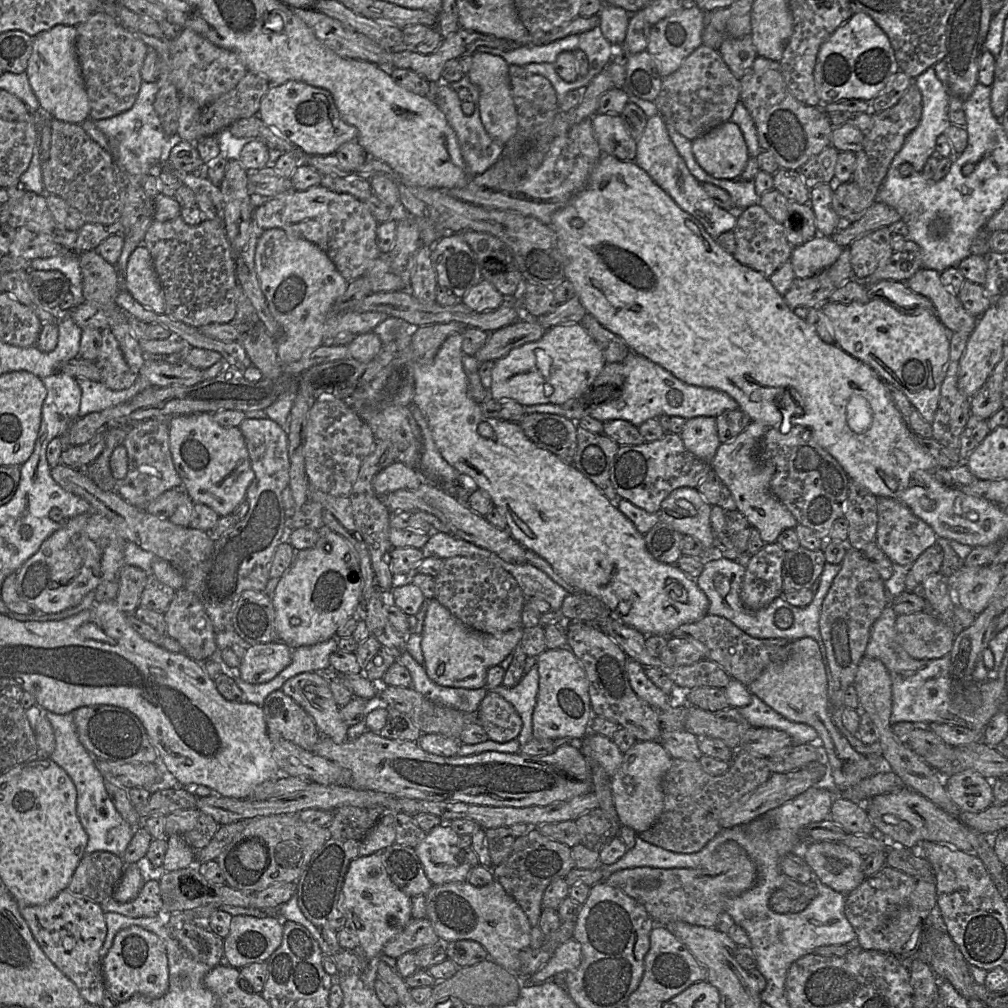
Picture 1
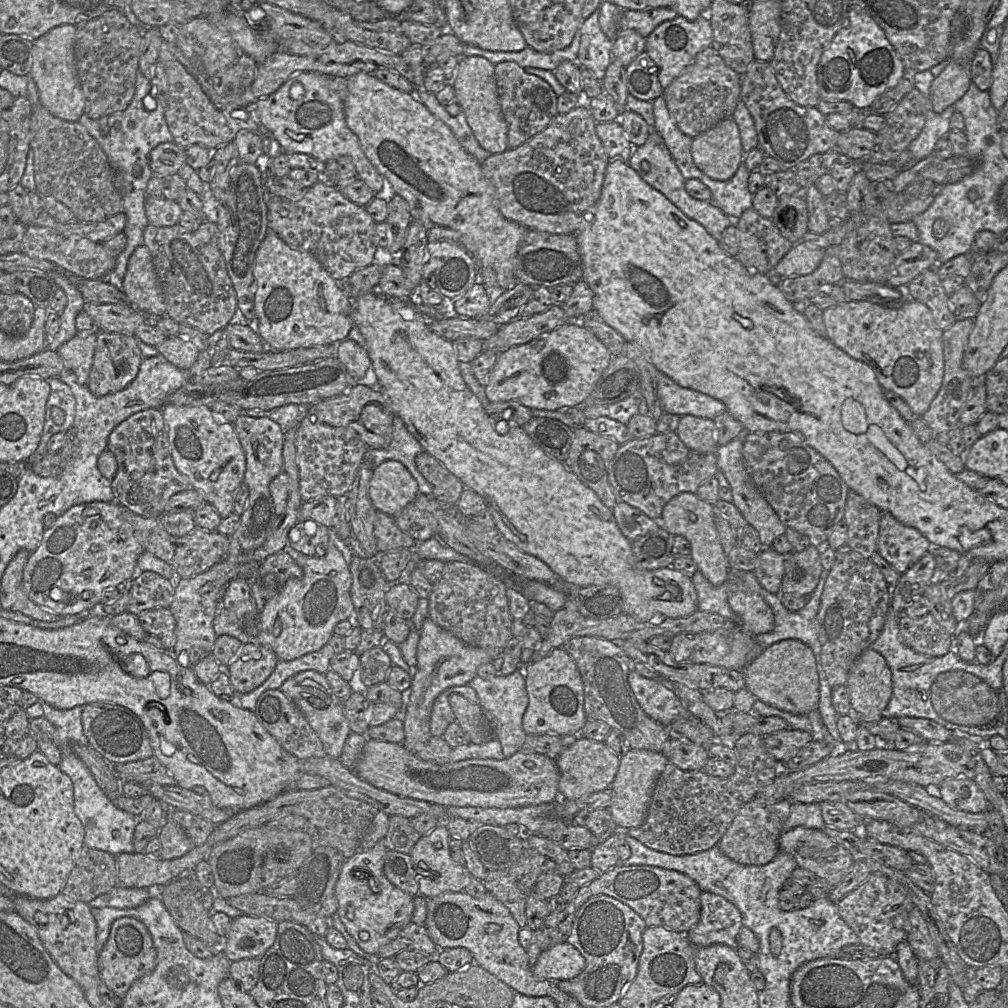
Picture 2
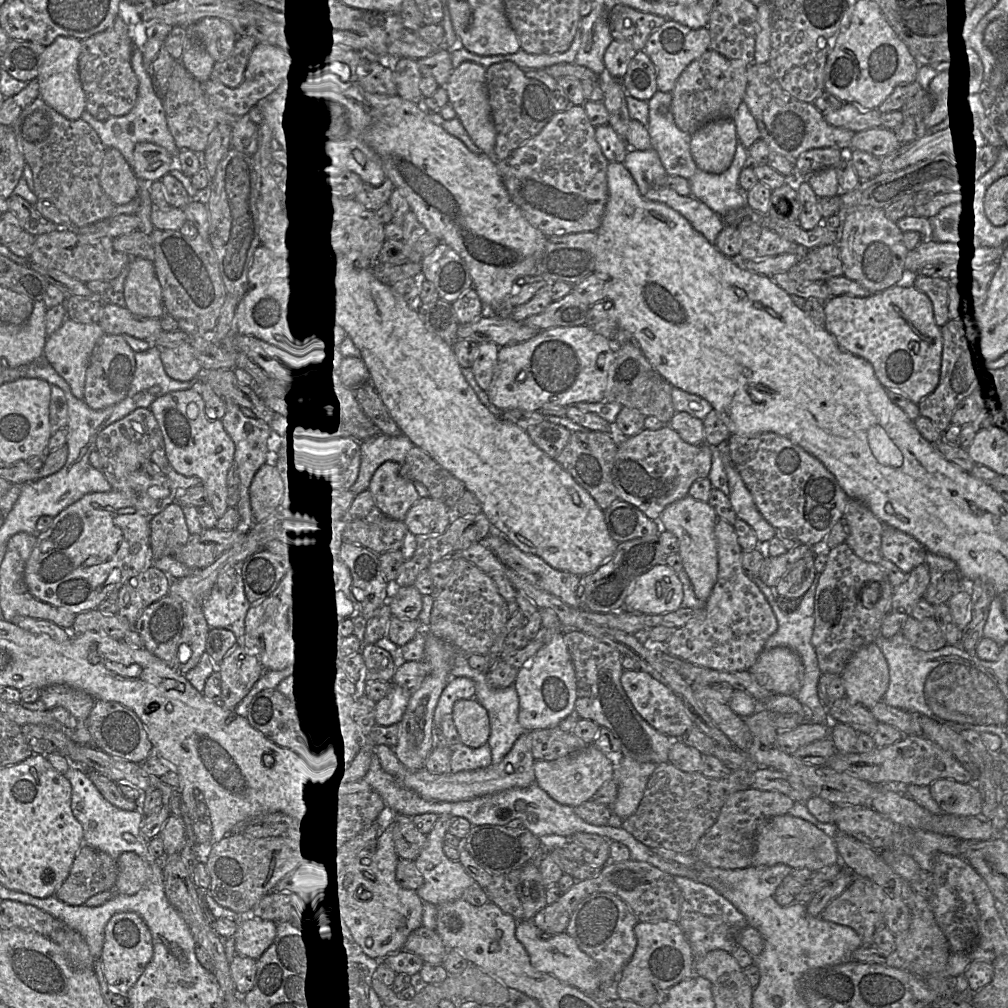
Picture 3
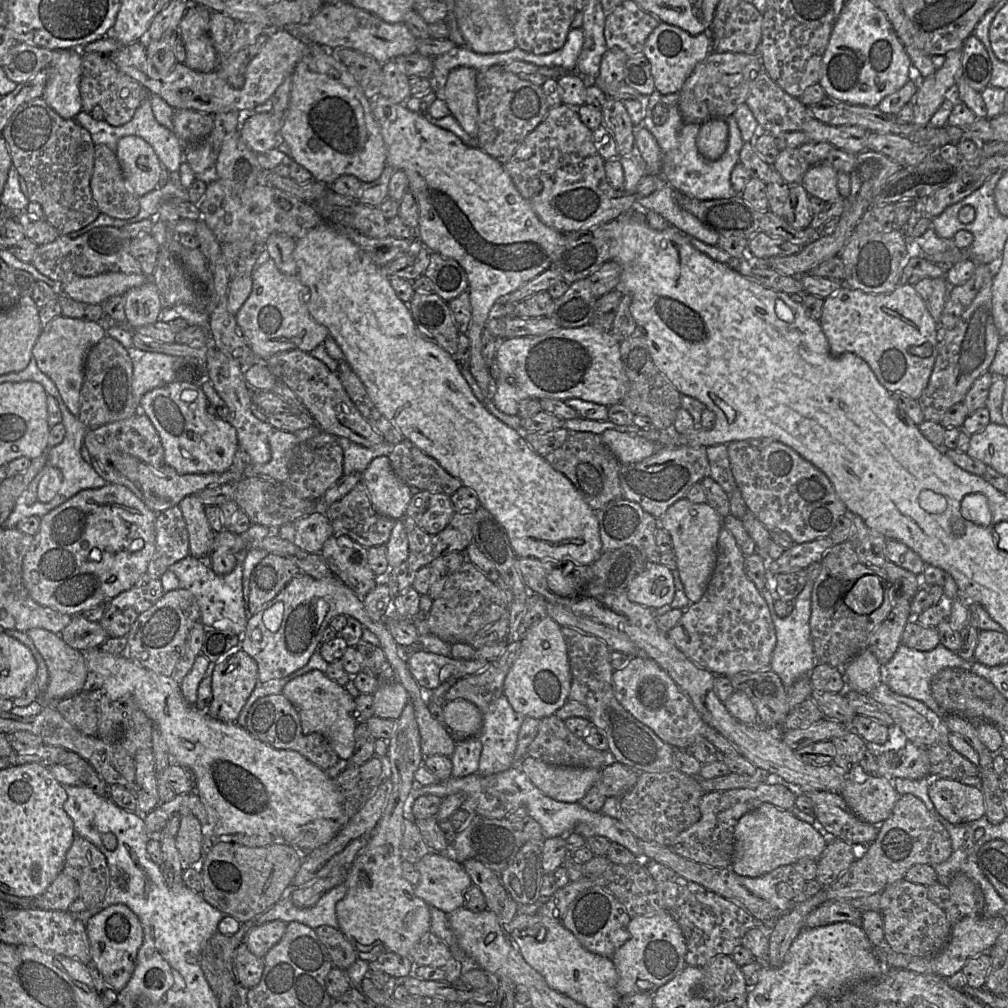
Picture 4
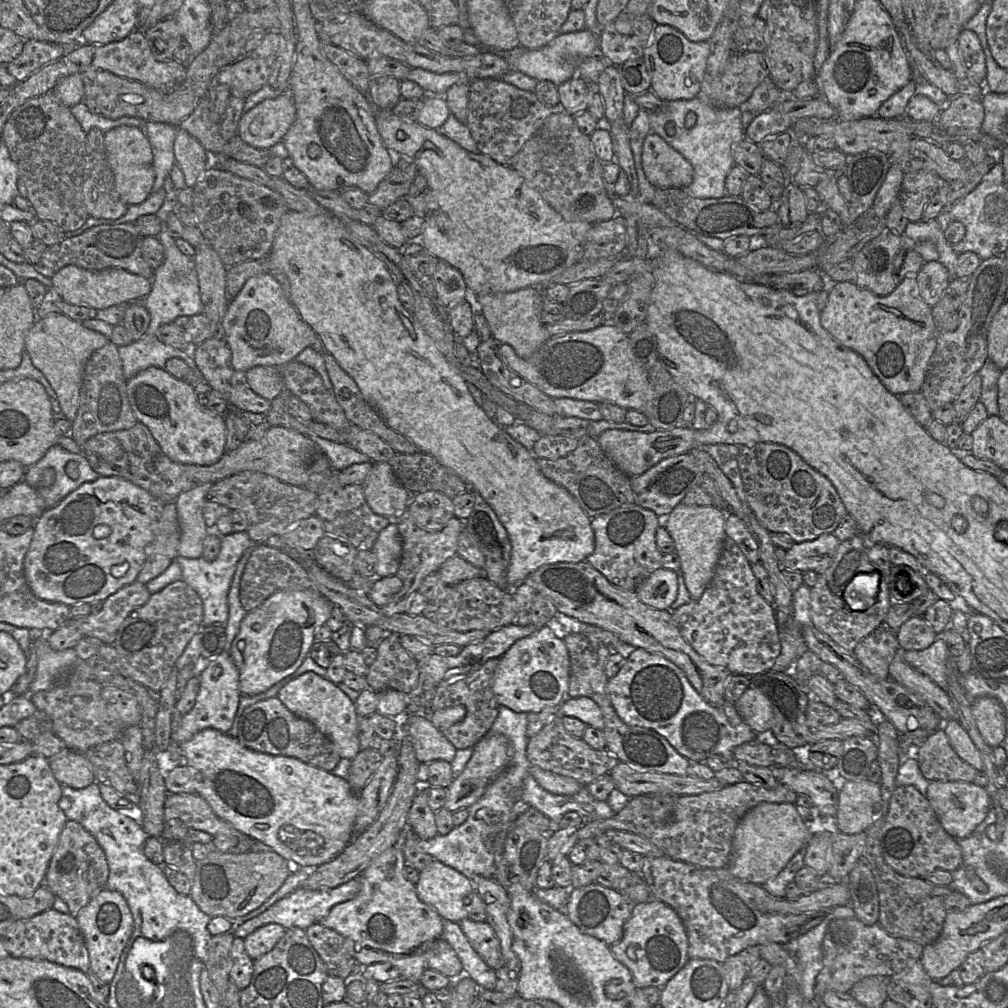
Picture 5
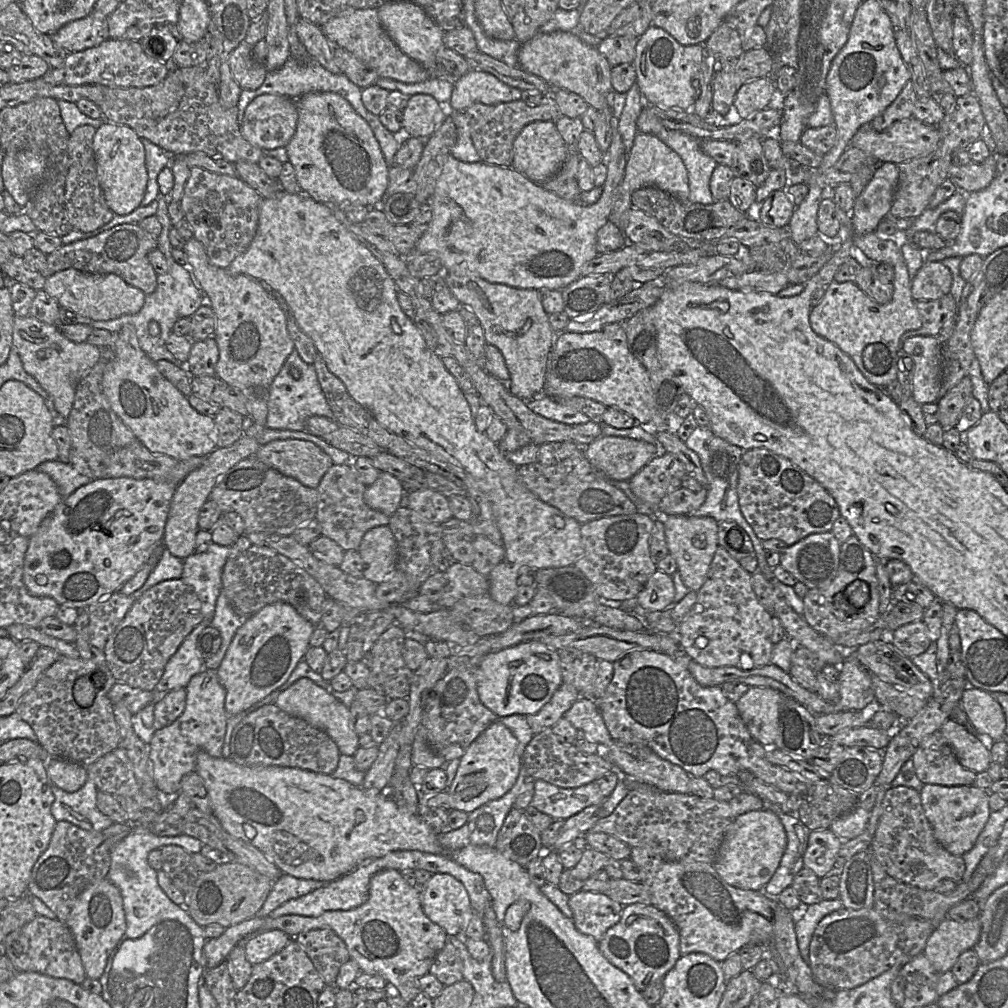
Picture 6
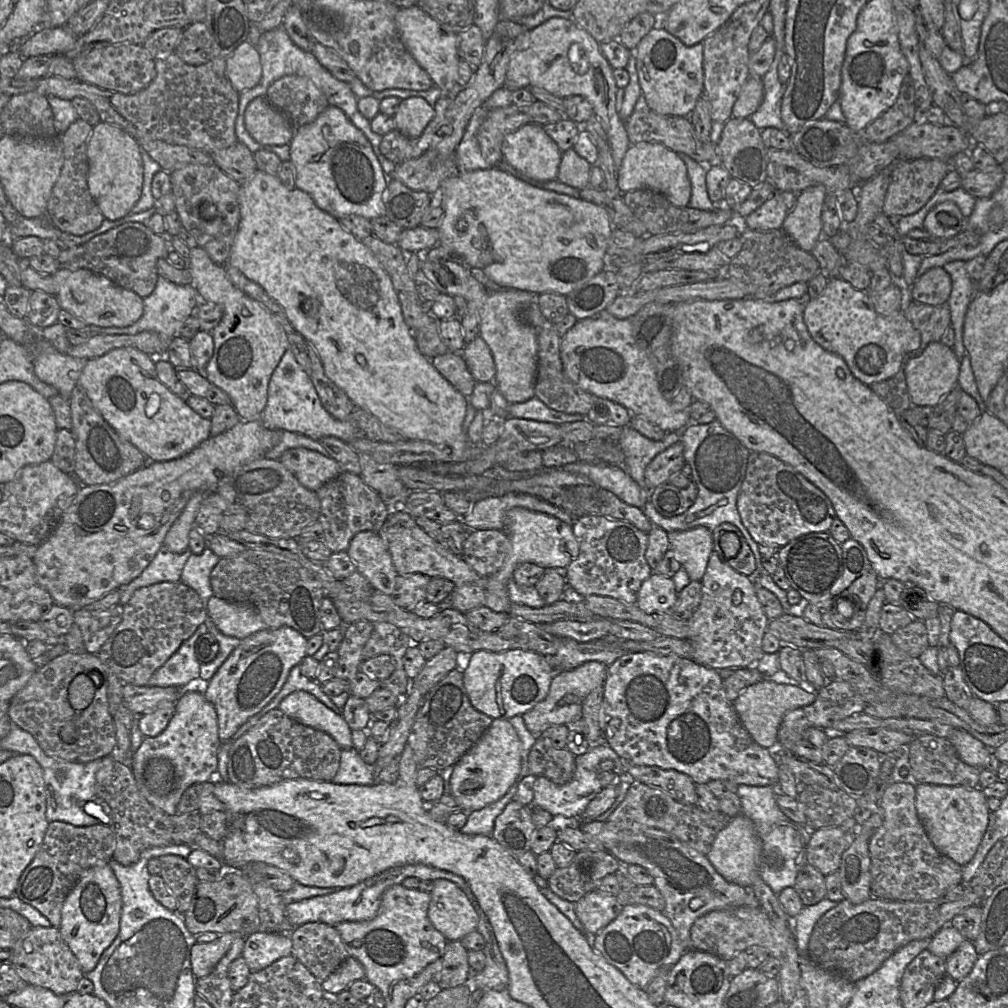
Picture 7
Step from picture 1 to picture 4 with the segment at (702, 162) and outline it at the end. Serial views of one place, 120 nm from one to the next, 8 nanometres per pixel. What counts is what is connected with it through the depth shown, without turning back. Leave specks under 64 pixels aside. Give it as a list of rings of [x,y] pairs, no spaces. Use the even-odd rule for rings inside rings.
[[[711,119],[703,123],[697,136],[697,148],[706,159],[719,159],[727,149],[729,129],[725,119]]]

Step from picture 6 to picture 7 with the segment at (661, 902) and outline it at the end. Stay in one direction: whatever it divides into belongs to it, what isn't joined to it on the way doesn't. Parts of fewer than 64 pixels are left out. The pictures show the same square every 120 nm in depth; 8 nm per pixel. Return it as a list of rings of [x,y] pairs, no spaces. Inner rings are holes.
[[[583,821],[579,828],[600,840],[603,848],[622,865],[637,864],[653,877],[653,885],[660,891],[665,907],[663,914],[676,930],[682,947],[690,948],[690,929],[696,919],[708,912],[741,906],[759,907],[752,891],[727,881],[711,864],[707,856],[689,848],[674,835],[656,828],[618,830],[602,821]]]

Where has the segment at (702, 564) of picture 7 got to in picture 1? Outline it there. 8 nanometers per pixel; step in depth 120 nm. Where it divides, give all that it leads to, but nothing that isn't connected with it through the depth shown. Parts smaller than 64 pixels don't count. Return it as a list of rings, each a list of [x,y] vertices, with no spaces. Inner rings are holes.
[[[697,488],[673,490],[661,503],[659,521],[672,526],[683,535],[698,539],[707,552],[712,552],[714,531],[710,515],[712,506]]]

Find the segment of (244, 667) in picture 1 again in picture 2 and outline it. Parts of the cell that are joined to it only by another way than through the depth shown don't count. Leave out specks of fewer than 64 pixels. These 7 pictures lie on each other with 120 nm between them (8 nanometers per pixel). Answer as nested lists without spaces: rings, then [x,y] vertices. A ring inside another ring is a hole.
[[[256,641],[242,645],[237,656],[227,666],[232,688],[238,694],[251,692],[270,676],[278,661],[269,647]]]

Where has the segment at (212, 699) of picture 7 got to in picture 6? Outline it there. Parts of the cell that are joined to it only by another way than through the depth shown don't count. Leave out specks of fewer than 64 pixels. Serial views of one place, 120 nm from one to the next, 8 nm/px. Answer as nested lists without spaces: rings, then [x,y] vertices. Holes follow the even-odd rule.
[[[287,603],[264,606],[244,618],[217,669],[219,682],[226,690],[225,711],[235,715],[282,686],[301,661],[316,626]]]

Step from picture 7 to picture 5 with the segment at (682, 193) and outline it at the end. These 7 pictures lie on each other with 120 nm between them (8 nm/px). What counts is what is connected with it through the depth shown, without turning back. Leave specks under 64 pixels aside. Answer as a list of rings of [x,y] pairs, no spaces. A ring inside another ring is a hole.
[[[654,132],[644,139],[642,168],[648,181],[658,188],[686,188],[692,183],[691,164]]]

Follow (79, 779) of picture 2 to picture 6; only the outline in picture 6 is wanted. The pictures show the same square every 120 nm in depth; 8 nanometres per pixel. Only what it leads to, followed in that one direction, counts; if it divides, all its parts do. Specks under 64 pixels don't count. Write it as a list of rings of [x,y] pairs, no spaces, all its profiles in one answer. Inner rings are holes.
[[[87,779],[82,788],[67,793],[51,785],[54,802],[51,813],[57,822],[70,822],[87,831],[101,831],[114,822],[97,808],[97,788],[92,780]]]

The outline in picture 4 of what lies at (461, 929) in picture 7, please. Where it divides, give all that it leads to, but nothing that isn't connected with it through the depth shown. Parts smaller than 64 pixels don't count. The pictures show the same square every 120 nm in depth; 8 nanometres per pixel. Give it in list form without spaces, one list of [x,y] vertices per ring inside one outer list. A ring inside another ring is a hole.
[[[431,850],[414,866],[420,874],[420,880],[414,886],[417,897],[424,900],[430,907],[436,907],[446,914],[464,906],[465,893],[472,885],[472,881],[462,864],[448,857],[445,853]]]

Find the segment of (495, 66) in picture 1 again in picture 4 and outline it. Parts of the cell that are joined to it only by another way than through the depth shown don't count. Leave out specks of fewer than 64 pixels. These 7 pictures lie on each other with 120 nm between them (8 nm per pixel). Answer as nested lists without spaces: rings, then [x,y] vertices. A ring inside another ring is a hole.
[[[456,67],[450,71],[440,91],[451,115],[473,138],[478,134],[477,74],[473,68]]]

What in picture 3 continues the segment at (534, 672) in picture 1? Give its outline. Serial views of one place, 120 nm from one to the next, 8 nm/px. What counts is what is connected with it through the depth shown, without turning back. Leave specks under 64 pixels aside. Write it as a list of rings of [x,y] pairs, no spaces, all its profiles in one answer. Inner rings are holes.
[[[459,650],[455,651],[451,677],[466,677],[474,681],[476,687],[475,699],[487,710],[489,716],[491,732],[487,744],[491,748],[492,764],[498,764],[511,750],[516,739],[525,731],[518,721],[519,697],[514,685],[502,689],[490,687],[486,673],[469,666],[467,656]]]

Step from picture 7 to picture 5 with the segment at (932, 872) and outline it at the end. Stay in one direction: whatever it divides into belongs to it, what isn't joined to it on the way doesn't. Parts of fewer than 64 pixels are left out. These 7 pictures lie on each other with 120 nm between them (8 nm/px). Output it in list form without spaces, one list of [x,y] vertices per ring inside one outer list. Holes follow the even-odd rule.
[[[912,785],[899,786],[893,791],[881,830],[880,845],[886,864],[907,877],[924,878],[936,869],[952,872],[963,862],[957,839],[947,833],[926,796]]]

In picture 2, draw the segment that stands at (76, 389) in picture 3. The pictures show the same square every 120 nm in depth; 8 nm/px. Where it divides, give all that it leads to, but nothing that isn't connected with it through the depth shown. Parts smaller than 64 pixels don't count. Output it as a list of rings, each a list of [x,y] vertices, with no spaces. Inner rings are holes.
[[[76,334],[56,351],[64,362],[66,370],[73,372],[78,383],[87,385],[93,364],[97,334],[82,337]]]

